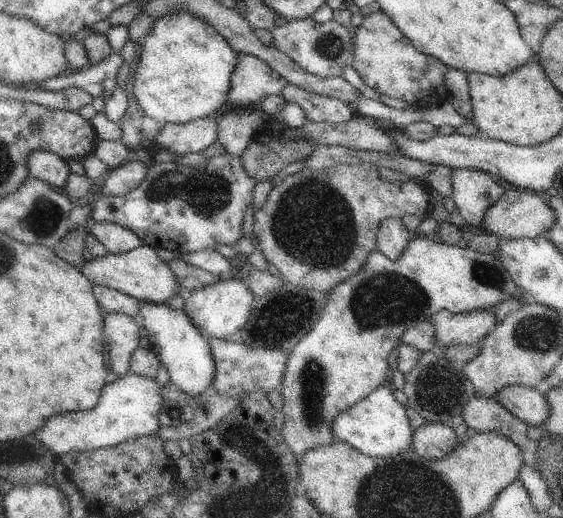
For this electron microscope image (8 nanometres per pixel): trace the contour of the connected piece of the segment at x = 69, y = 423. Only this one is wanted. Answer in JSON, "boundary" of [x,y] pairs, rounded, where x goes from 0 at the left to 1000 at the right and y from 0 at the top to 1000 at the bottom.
{"boundary":[[[227,716],[217,728],[190,736],[167,790],[99,801],[85,809],[78,828],[60,842],[103,882],[128,873],[211,861],[217,853],[245,842],[266,842],[288,824],[282,793],[295,774],[288,759],[291,745],[279,741],[275,732]]]}

